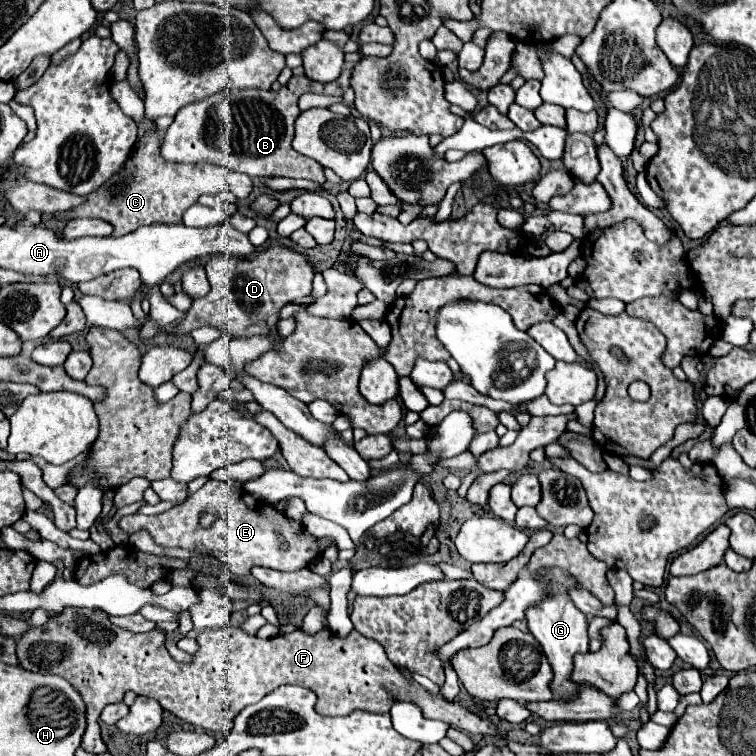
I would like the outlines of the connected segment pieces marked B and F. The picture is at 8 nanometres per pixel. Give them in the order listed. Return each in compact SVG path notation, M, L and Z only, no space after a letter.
M346 64L342 74L338 76L338 80L334 82L312 82L306 76L292 76L288 80L288 84L284 84L280 90L222 90L216 92L212 96L208 96L206 100L198 100L192 102L188 106L184 106L174 122L170 124L170 128L164 134L162 140L162 156L170 162L210 162L210 164L220 164L226 166L230 170L236 172L244 172L250 178L270 178L270 176L286 176L286 178L306 178L312 180L316 184L324 184L324 168L322 164L318 164L312 158L306 158L302 154L298 154L292 148L292 138L294 138L294 120L300 114L298 108L298 98L306 92L314 92L314 94L330 94L330 96L340 96L344 94L344 90L350 86L350 76L352 76L352 64Z
M66 608L56 618L50 618L42 628L30 628L18 640L18 660L28 672L56 674L68 680L86 704L86 732L82 748L86 752L106 752L102 742L98 716L104 706L122 702L124 694L132 690L136 696L152 696L164 710L176 718L200 726L208 732L228 734L234 726L238 712L262 700L280 684L298 684L318 696L318 714L344 716L352 710L388 712L394 702L414 702L420 706L424 718L438 718L468 734L498 736L498 728L476 712L466 710L456 702L448 702L442 694L432 696L418 682L396 668L384 648L358 630L348 638L336 636L332 630L322 628L316 634L306 634L296 628L290 634L260 640L248 636L240 628L224 626L204 630L196 638L198 652L190 662L176 662L166 646L164 634L154 628L144 634L132 634L108 620L108 614L90 608Z

